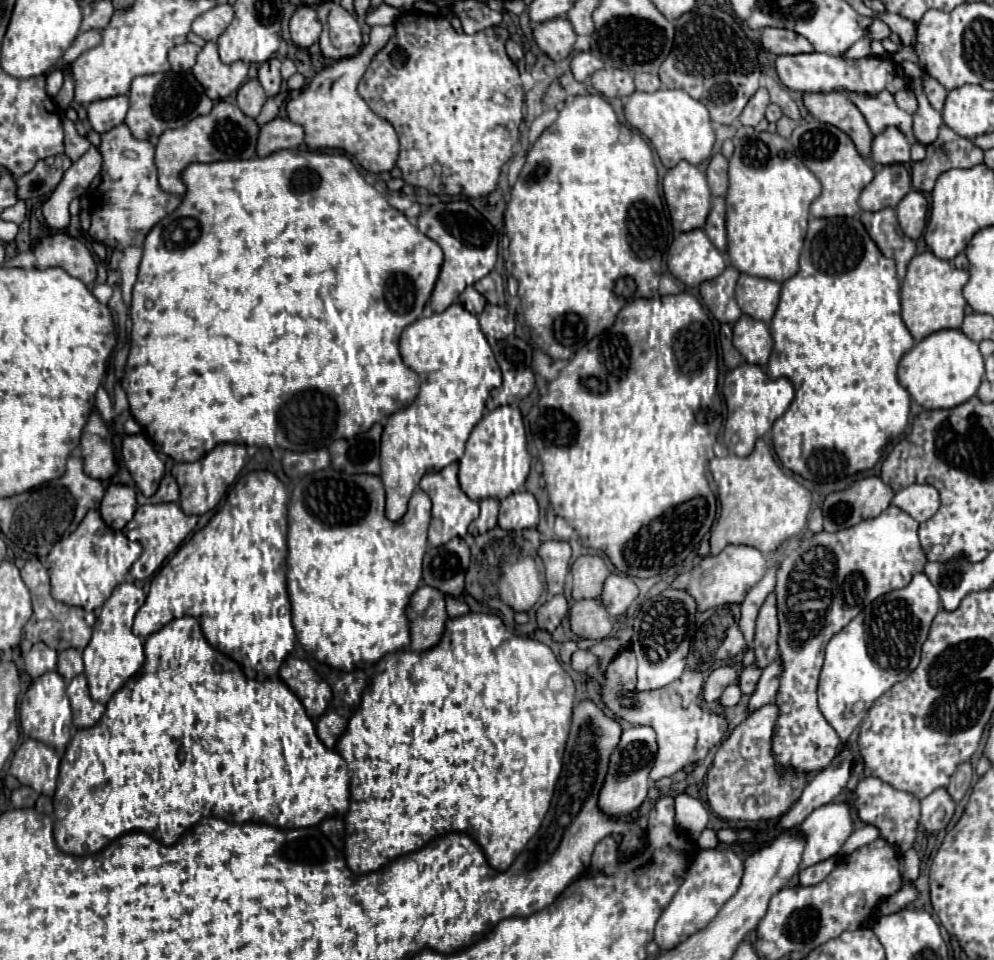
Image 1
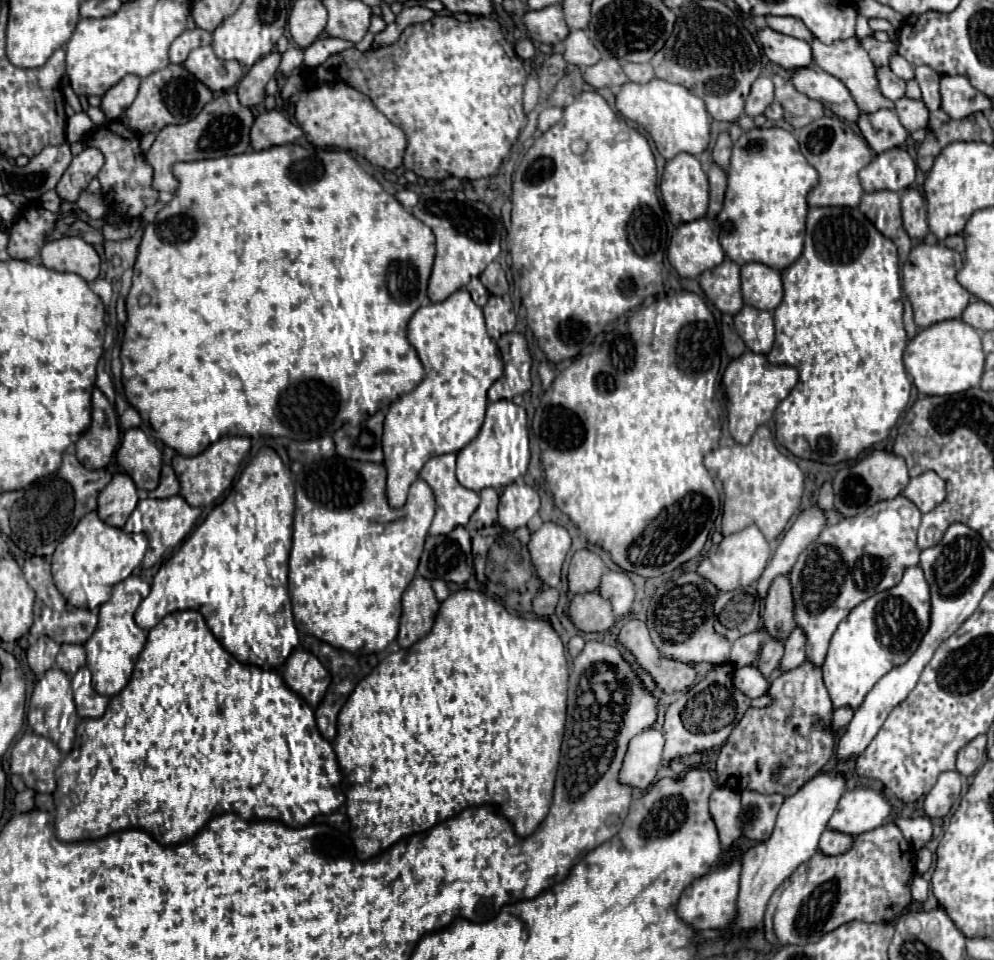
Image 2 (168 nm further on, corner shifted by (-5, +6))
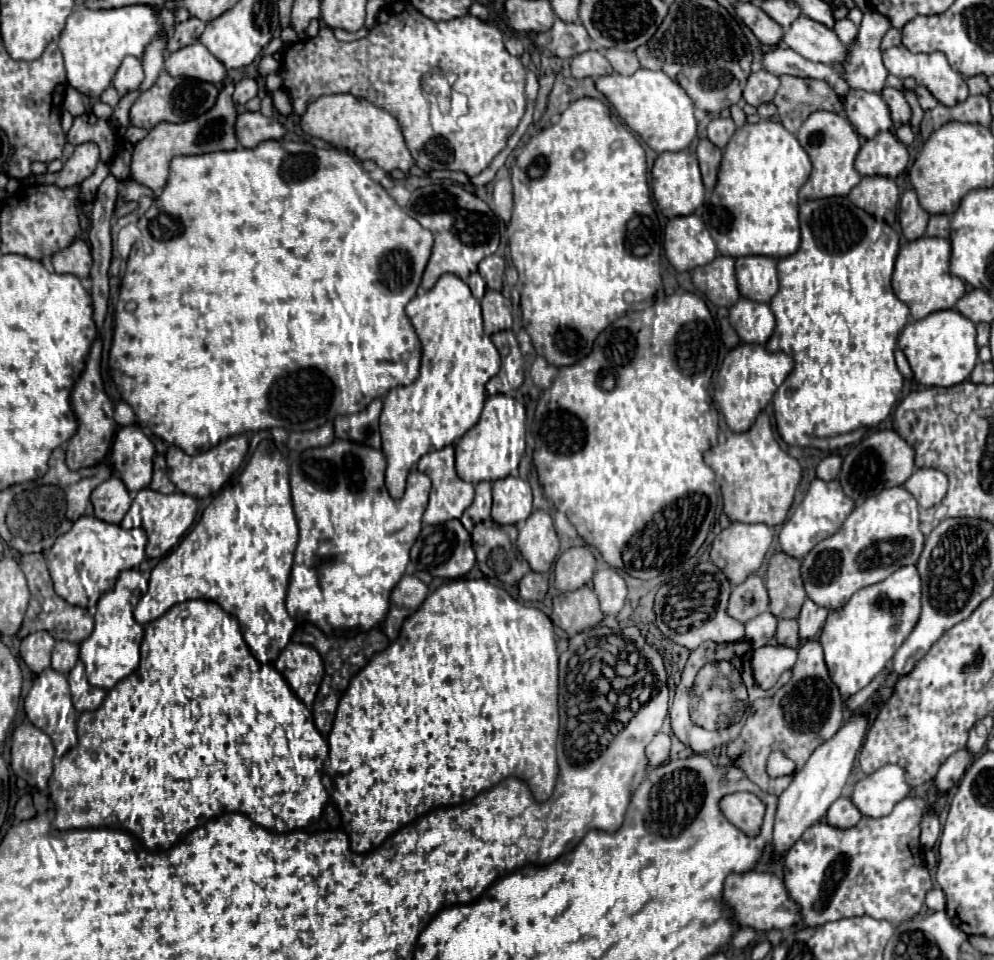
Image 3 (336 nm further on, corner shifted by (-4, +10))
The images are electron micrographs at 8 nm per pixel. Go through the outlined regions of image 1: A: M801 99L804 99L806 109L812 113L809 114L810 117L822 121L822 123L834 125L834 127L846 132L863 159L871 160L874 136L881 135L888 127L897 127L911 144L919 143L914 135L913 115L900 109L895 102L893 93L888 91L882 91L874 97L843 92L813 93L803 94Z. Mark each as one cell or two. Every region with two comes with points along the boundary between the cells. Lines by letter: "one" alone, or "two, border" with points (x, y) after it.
A: two, border (848, 94), (847, 96), (864, 117), (869, 130), (874, 135)

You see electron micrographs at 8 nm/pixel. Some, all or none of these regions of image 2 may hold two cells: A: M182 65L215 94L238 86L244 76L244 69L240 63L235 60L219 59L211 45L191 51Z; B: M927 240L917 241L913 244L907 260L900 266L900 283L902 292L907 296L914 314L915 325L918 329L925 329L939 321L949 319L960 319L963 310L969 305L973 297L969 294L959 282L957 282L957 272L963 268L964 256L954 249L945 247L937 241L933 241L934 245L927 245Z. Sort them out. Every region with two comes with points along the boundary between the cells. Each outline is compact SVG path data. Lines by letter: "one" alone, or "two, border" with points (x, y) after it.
A: one
B: one

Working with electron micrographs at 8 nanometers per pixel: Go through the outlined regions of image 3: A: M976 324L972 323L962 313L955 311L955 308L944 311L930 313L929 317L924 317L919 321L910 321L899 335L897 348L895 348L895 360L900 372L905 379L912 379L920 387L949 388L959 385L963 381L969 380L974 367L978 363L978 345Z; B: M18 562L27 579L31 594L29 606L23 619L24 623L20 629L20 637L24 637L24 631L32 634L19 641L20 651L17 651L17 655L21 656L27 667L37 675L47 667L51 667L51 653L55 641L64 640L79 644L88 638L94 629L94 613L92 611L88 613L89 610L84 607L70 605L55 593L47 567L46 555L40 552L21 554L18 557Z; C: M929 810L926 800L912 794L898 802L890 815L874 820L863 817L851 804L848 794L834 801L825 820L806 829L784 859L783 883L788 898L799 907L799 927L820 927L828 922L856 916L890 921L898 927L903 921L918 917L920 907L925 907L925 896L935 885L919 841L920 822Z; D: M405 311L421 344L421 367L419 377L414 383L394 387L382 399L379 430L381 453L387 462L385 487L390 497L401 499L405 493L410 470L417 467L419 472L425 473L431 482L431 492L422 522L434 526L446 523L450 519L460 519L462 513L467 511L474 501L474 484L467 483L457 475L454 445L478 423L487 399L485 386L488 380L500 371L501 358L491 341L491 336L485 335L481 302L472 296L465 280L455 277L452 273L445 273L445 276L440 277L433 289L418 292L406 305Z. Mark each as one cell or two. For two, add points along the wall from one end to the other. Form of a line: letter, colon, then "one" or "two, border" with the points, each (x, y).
A: two, border (898, 346), (907, 360), (912, 376)
B: two, border (32, 633), (45, 629), (55, 640)
C: two, border (862, 815), (854, 826), (846, 829), (837, 828), (823, 821)
D: two, border (453, 445), (446, 445), (437, 450), (427, 452), (416, 463), (416, 466)

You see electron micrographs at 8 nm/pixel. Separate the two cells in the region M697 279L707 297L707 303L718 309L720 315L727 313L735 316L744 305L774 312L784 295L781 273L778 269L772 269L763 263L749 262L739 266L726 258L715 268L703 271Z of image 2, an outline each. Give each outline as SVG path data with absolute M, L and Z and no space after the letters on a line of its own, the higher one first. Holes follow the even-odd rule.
M726 258L715 268L703 271L697 279L707 303L718 309L720 315L735 316L744 307L740 266L731 259Z
M749 262L740 266L744 305L774 312L783 299L781 273L763 263Z

